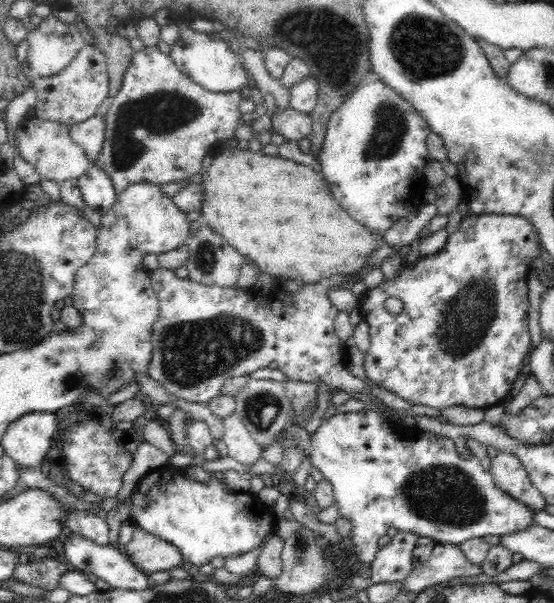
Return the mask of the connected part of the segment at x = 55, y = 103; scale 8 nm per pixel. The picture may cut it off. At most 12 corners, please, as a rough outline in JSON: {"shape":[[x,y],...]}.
{"shape":[[81,49],[63,71],[35,76],[37,118],[93,117],[109,87],[105,55]]}

